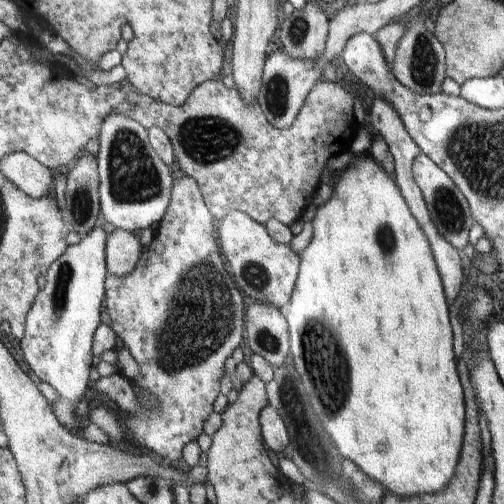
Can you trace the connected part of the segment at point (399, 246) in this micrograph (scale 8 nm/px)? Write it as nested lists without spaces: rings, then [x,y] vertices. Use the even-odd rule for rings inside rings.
[[[355,154],[355,160],[339,174],[333,176],[333,182],[329,184],[333,188],[329,200],[321,206],[317,206],[313,220],[311,220],[311,234],[309,246],[299,254],[299,274],[291,292],[291,302],[287,308],[287,328],[289,328],[289,362],[293,362],[301,386],[307,394],[309,406],[315,414],[315,420],[323,428],[323,432],[329,436],[333,448],[339,452],[343,460],[353,462],[371,482],[381,484],[383,492],[391,492],[395,498],[413,498],[419,494],[435,494],[443,492],[447,488],[447,482],[453,480],[455,464],[459,458],[459,448],[463,442],[463,424],[465,424],[465,412],[463,412],[463,396],[461,386],[455,372],[455,356],[453,356],[453,332],[449,324],[449,306],[443,294],[443,286],[433,262],[431,248],[411,218],[395,180],[391,180],[375,162],[369,158],[369,154]]]

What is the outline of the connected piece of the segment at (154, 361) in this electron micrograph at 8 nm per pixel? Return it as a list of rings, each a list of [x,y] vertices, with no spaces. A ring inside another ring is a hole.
[[[181,176],[181,178],[177,178],[175,182],[173,182],[173,186],[171,186],[171,194],[169,194],[169,206],[167,206],[167,210],[165,210],[165,214],[163,214],[163,218],[159,220],[159,226],[157,226],[157,230],[153,232],[155,236],[153,236],[153,240],[151,240],[151,244],[149,246],[145,246],[143,250],[141,250],[141,254],[139,254],[139,260],[137,260],[137,264],[135,264],[135,268],[127,274],[127,276],[113,276],[113,274],[107,274],[105,276],[105,310],[107,310],[107,318],[109,318],[109,322],[111,322],[111,330],[113,330],[113,334],[123,342],[123,346],[129,350],[129,354],[131,354],[131,358],[135,360],[135,364],[139,366],[139,378],[137,380],[133,380],[133,386],[137,384],[141,390],[145,390],[149,396],[151,396],[151,402],[155,402],[157,406],[141,406],[141,402],[137,402],[139,404],[139,408],[141,408],[141,412],[139,414],[127,414],[127,436],[129,436],[129,440],[131,442],[135,442],[135,444],[141,444],[141,448],[143,450],[151,450],[153,454],[157,454],[157,456],[161,456],[163,460],[169,460],[169,464],[171,466],[175,466],[175,468],[179,468],[179,466],[183,466],[183,446],[185,444],[189,444],[189,442],[195,442],[197,440],[197,436],[203,432],[203,422],[209,418],[209,414],[213,412],[213,402],[217,400],[217,396],[221,394],[221,376],[223,376],[223,370],[225,370],[225,360],[233,354],[233,350],[235,348],[239,348],[239,344],[243,342],[243,318],[245,318],[245,310],[243,310],[243,298],[241,298],[241,294],[239,294],[239,290],[233,286],[233,280],[231,280],[231,276],[229,276],[229,270],[227,270],[227,266],[225,266],[225,260],[221,258],[221,250],[219,250],[219,242],[217,242],[217,238],[213,236],[213,216],[209,214],[209,210],[207,210],[207,206],[205,206],[205,202],[203,202],[203,196],[201,196],[201,192],[199,192],[199,186],[195,184],[195,180],[191,180],[189,176]]]

